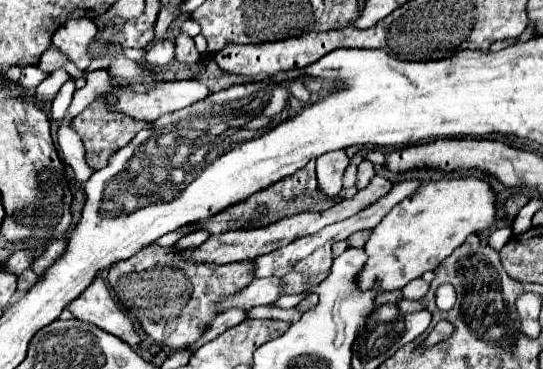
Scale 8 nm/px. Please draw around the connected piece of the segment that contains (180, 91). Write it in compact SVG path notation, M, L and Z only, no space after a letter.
M196 79L194 81L166 81L166 85L162 85L162 89L154 89L154 93L146 93L146 97L134 97L134 93L126 93L118 87L114 87L114 91L118 91L118 101L112 103L114 111L128 113L134 119L142 119L142 121L148 121L148 123L158 121L162 115L190 107L190 105L194 105L194 103L198 103L198 101L202 101L210 95L210 89Z

